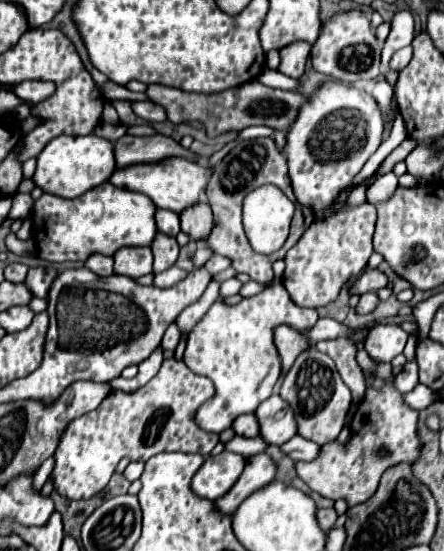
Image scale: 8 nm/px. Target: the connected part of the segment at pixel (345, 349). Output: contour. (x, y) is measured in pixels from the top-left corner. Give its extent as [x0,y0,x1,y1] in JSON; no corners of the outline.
[317,337,365,409]

